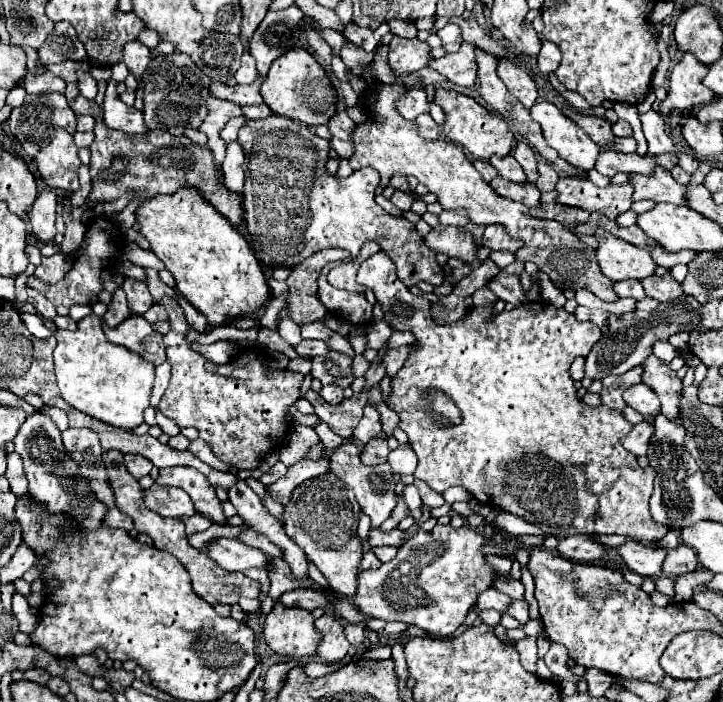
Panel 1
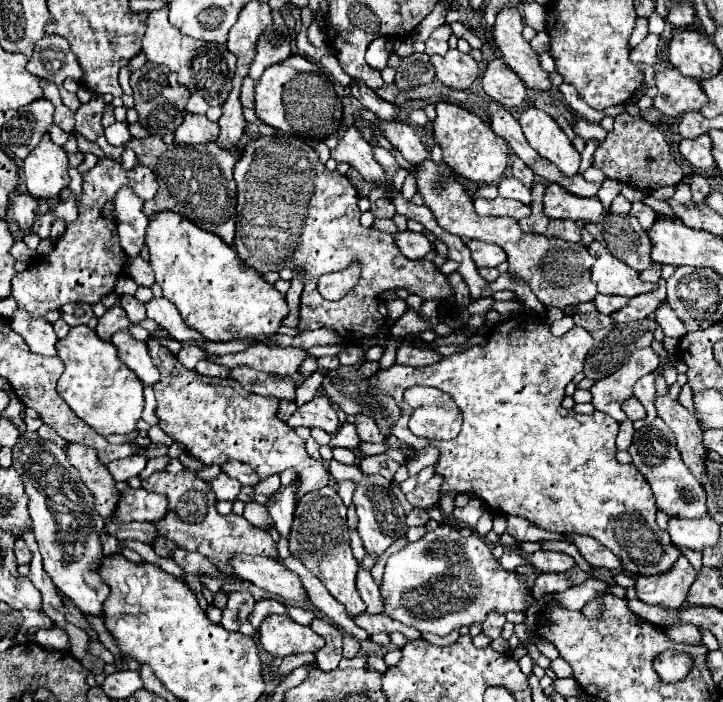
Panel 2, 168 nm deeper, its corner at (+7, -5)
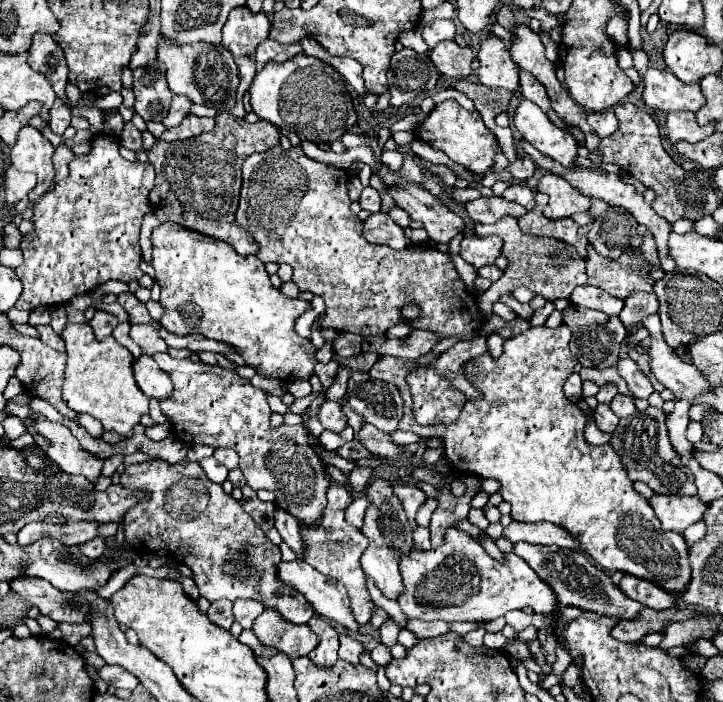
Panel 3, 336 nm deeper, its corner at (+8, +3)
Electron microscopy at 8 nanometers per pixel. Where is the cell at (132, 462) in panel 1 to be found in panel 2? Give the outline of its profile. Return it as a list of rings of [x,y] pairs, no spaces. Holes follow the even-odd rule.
[[[137,454],[137,456],[129,456],[129,458],[121,458],[121,460],[113,460],[107,464],[109,472],[113,474],[115,480],[129,480],[133,476],[139,476],[145,470],[147,458]]]

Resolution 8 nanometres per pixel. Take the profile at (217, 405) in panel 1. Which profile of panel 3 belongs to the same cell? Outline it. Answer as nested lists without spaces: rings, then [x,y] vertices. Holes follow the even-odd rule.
[[[168,352],[156,354],[154,360],[170,376],[170,380],[174,384],[172,396],[168,396],[168,400],[162,400],[160,408],[172,422],[176,438],[186,442],[188,446],[208,444],[212,448],[216,448],[216,446],[234,448],[240,454],[240,470],[252,490],[264,488],[264,490],[274,492],[274,496],[276,496],[274,504],[280,510],[294,516],[302,526],[316,526],[326,508],[326,492],[330,488],[330,480],[326,476],[326,468],[324,468],[322,460],[308,446],[306,428],[304,426],[286,426],[286,424],[270,426],[270,406],[266,402],[266,392],[260,388],[254,388],[248,380],[240,378],[232,370],[222,369],[219,366],[207,366],[203,370],[200,366],[198,369],[198,364],[194,364],[190,360],[176,360]]]

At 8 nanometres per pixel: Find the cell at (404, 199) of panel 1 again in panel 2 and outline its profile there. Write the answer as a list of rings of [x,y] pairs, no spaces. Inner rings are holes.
[[[381,198],[381,200],[377,200],[375,204],[371,204],[371,208],[369,208],[377,218],[393,218],[395,214],[397,214],[397,210],[393,208],[393,202],[389,202],[387,198]]]

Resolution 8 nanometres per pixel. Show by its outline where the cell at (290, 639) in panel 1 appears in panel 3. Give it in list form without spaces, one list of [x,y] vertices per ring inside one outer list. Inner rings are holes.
[[[264,610],[252,624],[252,632],[256,638],[278,652],[284,652],[288,658],[306,656],[310,650],[318,646],[318,636],[306,626],[298,624],[284,624],[276,612]]]

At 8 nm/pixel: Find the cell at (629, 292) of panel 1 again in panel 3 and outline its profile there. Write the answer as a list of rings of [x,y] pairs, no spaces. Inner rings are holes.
[[[578,286],[572,292],[570,302],[574,302],[576,306],[582,306],[582,308],[592,308],[592,310],[604,312],[608,316],[618,316],[624,306],[622,300],[608,296],[608,292],[604,292],[602,288],[596,288],[596,286]]]

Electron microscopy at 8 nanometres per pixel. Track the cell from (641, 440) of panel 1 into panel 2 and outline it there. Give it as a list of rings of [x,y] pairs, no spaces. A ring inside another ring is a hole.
[[[631,420],[621,422],[619,434],[617,434],[617,448],[619,448],[619,450],[627,450],[627,448],[631,446],[631,442],[633,442],[633,436],[635,436],[633,422],[631,422]]]

